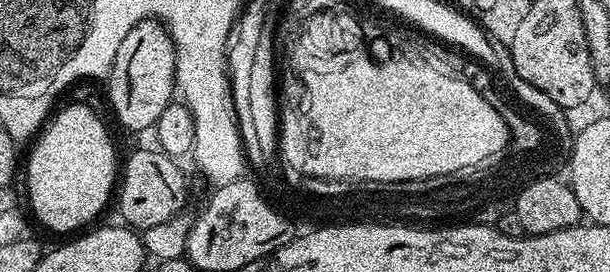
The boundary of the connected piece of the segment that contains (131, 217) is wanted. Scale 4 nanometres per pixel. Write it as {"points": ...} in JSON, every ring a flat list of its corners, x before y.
{"points":[[140,148,128,160,128,165,123,165,122,179,118,184,118,200,120,196,120,216,125,225,133,230,143,230,150,226,162,226,170,218,181,215,185,211,184,203,188,200,188,184,184,181,184,172,179,168,173,157,165,152,148,148]]}

